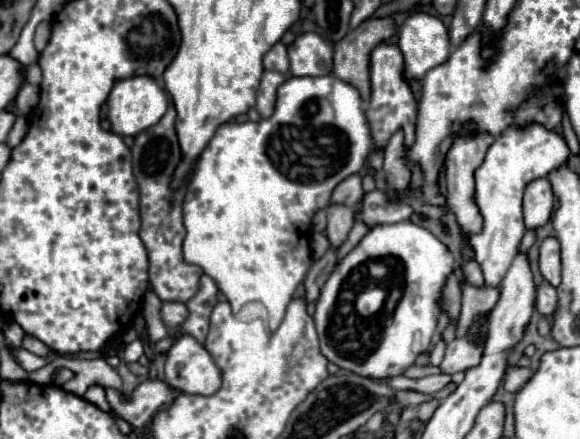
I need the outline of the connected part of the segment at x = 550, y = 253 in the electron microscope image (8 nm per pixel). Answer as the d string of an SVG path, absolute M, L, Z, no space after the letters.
M549 236L543 240L539 248L539 266L541 274L547 282L557 286L561 282L561 256L559 256L559 242L555 236Z

